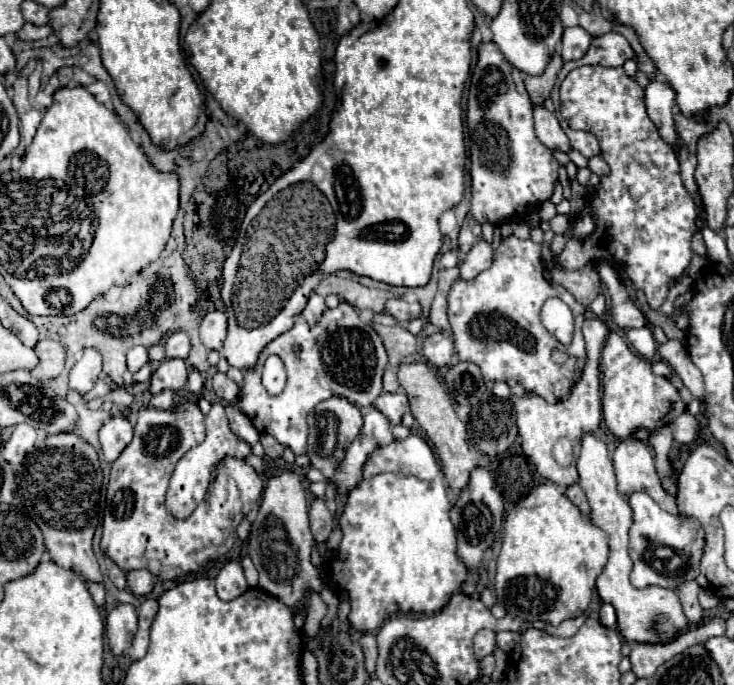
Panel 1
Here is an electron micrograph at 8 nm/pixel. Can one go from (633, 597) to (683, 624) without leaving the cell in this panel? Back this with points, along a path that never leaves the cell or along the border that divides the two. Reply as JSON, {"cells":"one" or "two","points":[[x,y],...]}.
{"cells":"one","points":[[674,616]]}

